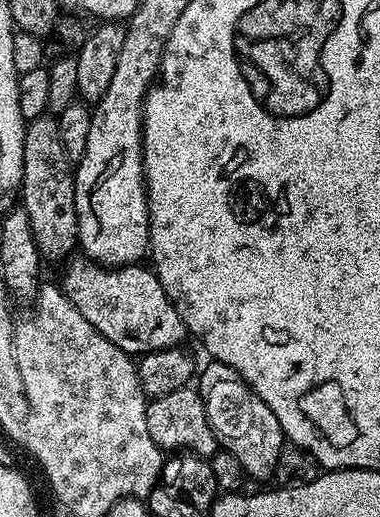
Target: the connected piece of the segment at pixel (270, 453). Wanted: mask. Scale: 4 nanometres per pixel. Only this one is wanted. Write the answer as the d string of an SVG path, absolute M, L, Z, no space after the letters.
M215 360L208 364L199 373L199 392L220 448L233 453L235 459L243 463L246 478L260 482L264 482L265 477L272 478L277 471L281 448L287 443L285 433L279 427L279 419L275 419L271 407L267 407L267 403L263 403L263 399L259 399L259 395L238 378L230 365Z

